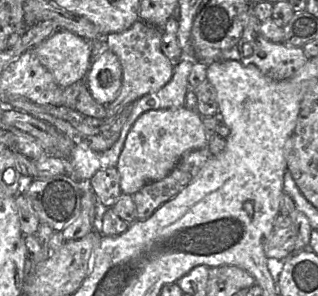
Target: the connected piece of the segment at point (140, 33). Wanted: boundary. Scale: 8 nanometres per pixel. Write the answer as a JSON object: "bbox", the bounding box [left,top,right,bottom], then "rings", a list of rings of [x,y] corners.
{"bbox":[104,19,174,123],"rings":[[[138,19],[133,25],[122,32],[107,34],[107,44],[119,59],[122,67],[122,85],[117,98],[105,106],[104,123],[112,123],[119,113],[129,104],[134,104],[141,97],[159,91],[172,78],[174,66],[163,54],[163,30]]]}

